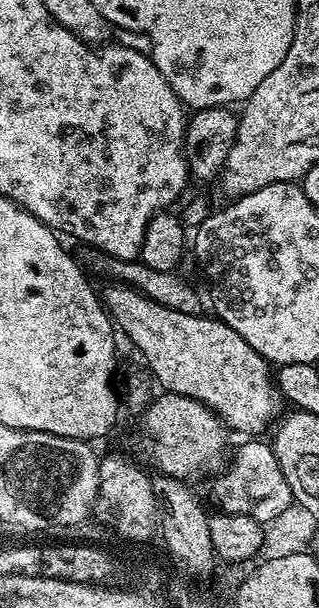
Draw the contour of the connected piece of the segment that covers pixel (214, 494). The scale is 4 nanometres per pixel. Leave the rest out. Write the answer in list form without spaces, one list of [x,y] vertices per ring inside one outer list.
[[[250,438],[238,449],[233,449],[232,459],[222,471],[213,477],[210,484],[210,500],[219,513],[228,516],[247,516],[259,522],[276,518],[294,503],[294,495],[276,462],[276,454],[265,439]]]

